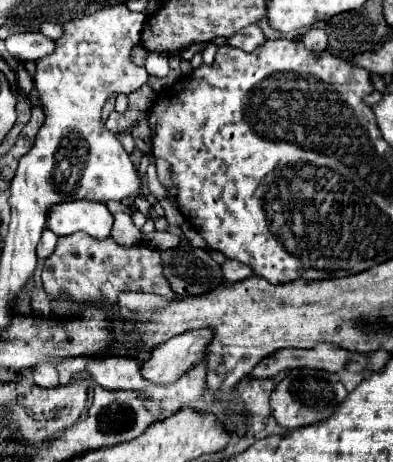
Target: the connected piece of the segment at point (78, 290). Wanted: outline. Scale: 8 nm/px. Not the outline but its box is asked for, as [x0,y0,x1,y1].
[42,232,182,314]

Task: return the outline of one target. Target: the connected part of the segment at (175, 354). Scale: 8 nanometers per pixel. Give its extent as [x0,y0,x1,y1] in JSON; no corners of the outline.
[142,328,214,384]

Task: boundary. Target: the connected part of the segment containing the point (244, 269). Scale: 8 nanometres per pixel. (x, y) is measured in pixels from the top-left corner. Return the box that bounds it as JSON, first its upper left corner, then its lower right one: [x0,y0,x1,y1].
[222,260,254,282]

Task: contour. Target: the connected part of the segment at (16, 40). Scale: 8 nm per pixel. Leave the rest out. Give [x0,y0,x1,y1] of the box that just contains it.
[4,32,54,62]

